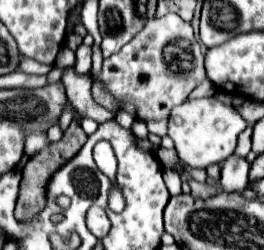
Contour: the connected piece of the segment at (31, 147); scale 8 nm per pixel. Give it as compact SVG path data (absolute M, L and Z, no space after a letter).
M32 134L28 136L28 140L24 142L24 152L28 156L40 152L40 148L46 148L48 146L48 140L46 140L46 134Z

